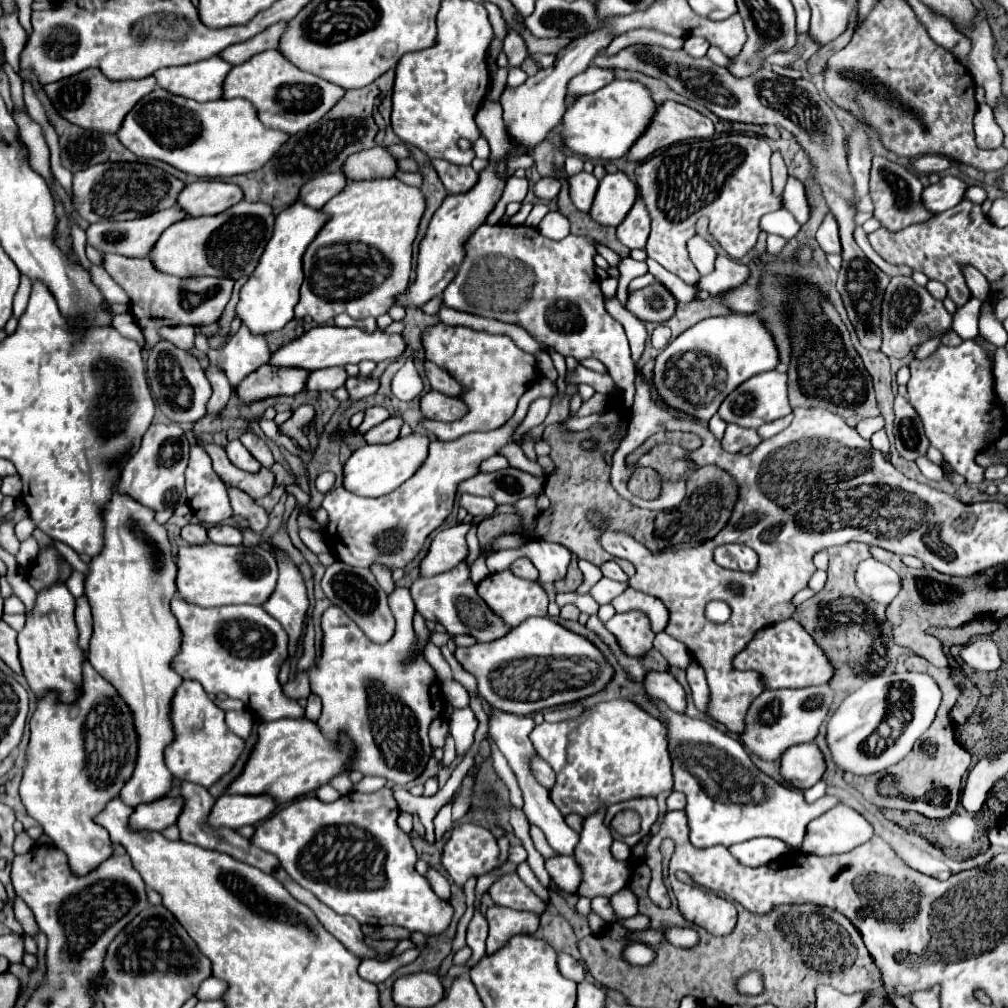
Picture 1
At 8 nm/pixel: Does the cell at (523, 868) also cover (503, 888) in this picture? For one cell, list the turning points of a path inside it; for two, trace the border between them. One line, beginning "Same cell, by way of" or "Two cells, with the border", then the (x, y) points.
Two cells, with the border (516, 872), (520, 879), (541, 899), (545, 901), (550, 899)

